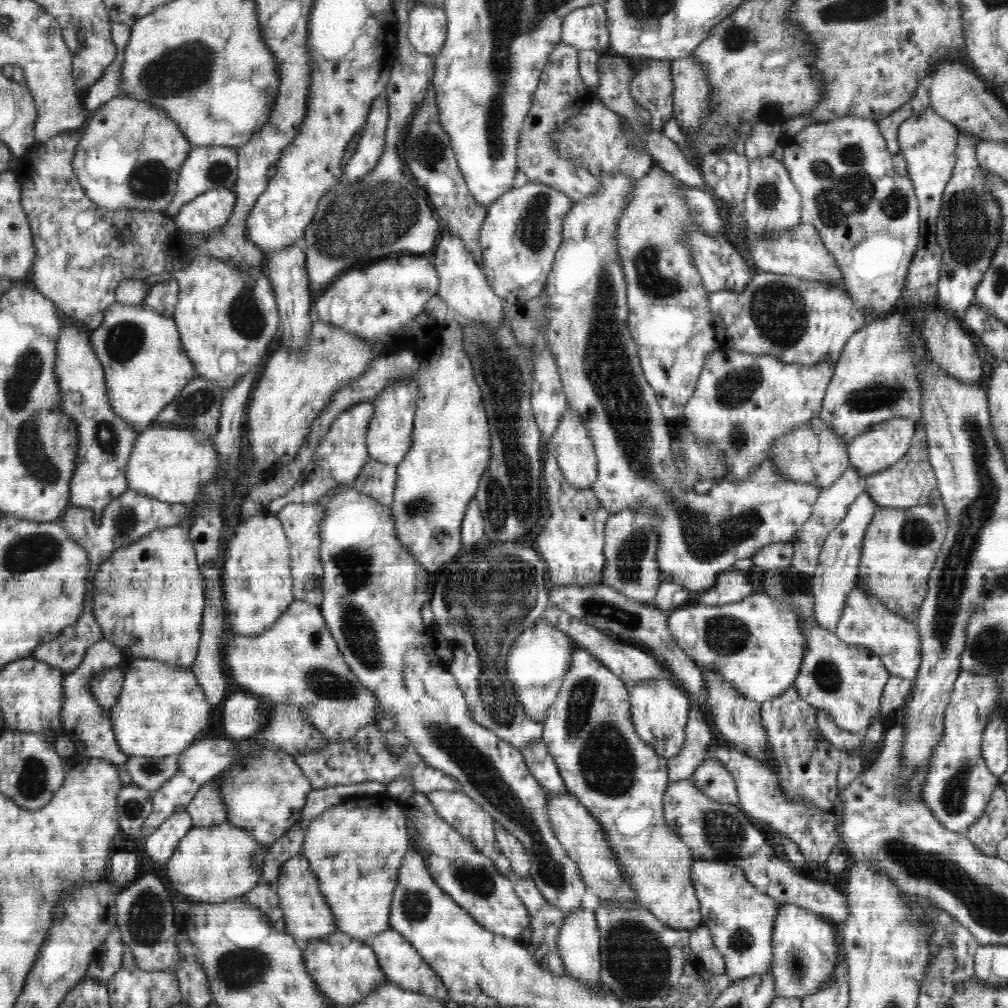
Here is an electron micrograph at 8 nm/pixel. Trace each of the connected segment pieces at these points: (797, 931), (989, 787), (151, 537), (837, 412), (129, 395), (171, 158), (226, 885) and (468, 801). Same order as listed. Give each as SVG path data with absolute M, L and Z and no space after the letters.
M784 904L778 910L772 929L772 962L770 973L775 978L775 991L778 997L802 998L814 994L835 973L837 953L840 946L840 927L830 924L822 917L792 904Z
M961 670L944 711L944 730L929 760L921 799L934 818L952 832L968 830L980 816L984 816L997 786L997 776L987 769L981 753L981 742L990 716L1001 699L1000 687L992 677L972 675Z
M186 525L168 526L166 528L154 530L140 538L138 542L132 543L126 548L115 550L98 567L93 578L93 615L102 629L103 638L113 642L121 651L131 650L130 654L134 657L149 658L157 661L167 662L175 668L190 669L192 663L196 660L199 651L199 642L201 639L201 622L205 605L204 596L204 577L200 572L199 563L195 553L194 545L190 541L189 530Z
M894 313L892 316L888 316L888 318L882 320L878 319L871 323L868 322L865 327L862 327L848 339L846 346L843 348L842 354L840 354L839 359L835 362L836 366L834 367L834 374L832 374L830 384L828 385L828 388L826 388L826 395L818 418L820 418L825 424L828 424L837 437L846 444L854 440L856 436L868 432L872 427L894 418L912 418L912 421L920 423L923 418L923 392L922 389L920 389L920 381L918 381L918 371L916 371L916 366L918 366L918 360L920 360L920 356L922 356L922 348L928 349L926 346L926 339L924 339L924 335L922 335L922 329L918 328L916 324L913 324L913 322L906 317L905 313Z
M118 302L111 304L104 311L100 326L90 333L96 358L99 358L105 372L108 403L114 415L122 418L138 434L155 425L158 414L197 376L195 366L183 349L173 317L158 314L144 302L136 306L126 306Z
M119 95L90 116L71 166L88 199L99 208L166 213L176 195L180 168L192 147L165 110Z
M221 822L210 827L192 827L181 839L176 850L169 858L166 876L176 890L174 894L189 902L212 902L212 904L242 899L262 881L262 866L266 850L259 846L246 830Z
M432 790L425 795L428 802L432 804L436 813L448 824L452 825L460 834L468 837L473 846L484 856L491 858L500 875L512 878L512 867L510 861L502 854L498 841L496 840L494 823L495 820L466 793L458 790Z

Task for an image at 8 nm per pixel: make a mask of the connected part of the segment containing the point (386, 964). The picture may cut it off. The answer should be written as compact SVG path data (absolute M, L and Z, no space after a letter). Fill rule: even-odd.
M391 927L384 932L374 935L369 939L369 946L375 951L379 967L383 970L387 983L392 983L404 990L416 991L426 994L430 998L435 998L440 1002L449 999L448 990L444 988L444 983L440 980L435 970L424 962L416 948L406 941L400 932L396 932Z

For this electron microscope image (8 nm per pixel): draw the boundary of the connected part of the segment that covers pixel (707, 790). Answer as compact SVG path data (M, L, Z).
M708 758L698 766L692 777L693 785L710 800L738 804L735 779L722 762Z

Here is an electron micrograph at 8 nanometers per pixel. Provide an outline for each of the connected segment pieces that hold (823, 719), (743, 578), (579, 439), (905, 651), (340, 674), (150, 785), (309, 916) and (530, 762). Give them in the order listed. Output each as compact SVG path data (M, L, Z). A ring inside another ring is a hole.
M822 709L817 710L817 727L821 736L832 746L835 746L838 750L847 751L848 754L864 742L864 732L857 733L840 728Z
M733 569L720 573L716 584L697 595L697 598L700 598L700 604L716 606L744 600L752 592L752 580L748 573Z
M570 407L567 408L558 429L546 443L548 455L556 458L562 475L572 488L584 490L584 488L593 486L598 474L597 457L588 428L584 426L582 418L576 411L570 409Z
M856 584L848 594L842 618L838 622L837 637L850 646L863 646L882 659L891 676L915 680L921 664L921 642L915 622L888 610L884 603Z
M292 601L275 624L262 634L244 637L231 633L223 648L223 661L230 680L244 692L254 695L260 701L270 704L291 702L299 706L306 715L308 724L315 726L328 741L345 741L355 735L363 726L375 724L379 714L379 702L344 662L335 638L326 626L318 605L306 601Z
M179 754L167 757L131 756L124 765L133 784L154 792L178 770Z
M303 854L290 858L283 864L278 882L274 886L283 911L285 932L294 939L322 939L338 931L326 898L320 893L317 877L312 873L309 860Z
M543 739L535 740L533 743L519 749L519 751L523 754L530 774L548 793L573 795L565 786L554 757L549 753Z

